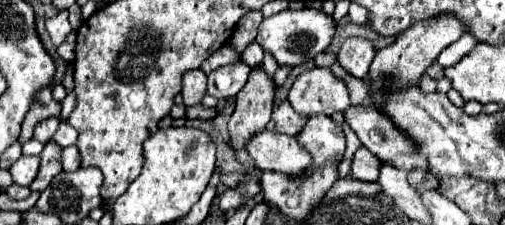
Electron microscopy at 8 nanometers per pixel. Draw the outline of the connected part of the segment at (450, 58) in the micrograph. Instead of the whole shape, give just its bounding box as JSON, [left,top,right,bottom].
[438,33,478,67]

